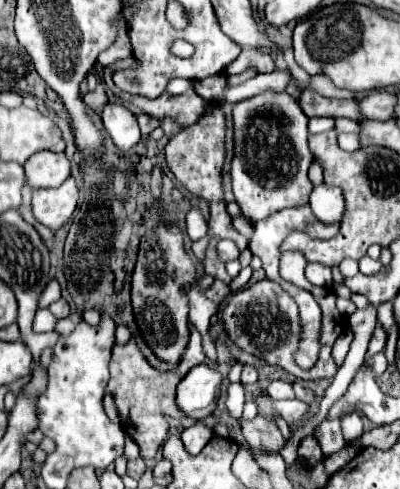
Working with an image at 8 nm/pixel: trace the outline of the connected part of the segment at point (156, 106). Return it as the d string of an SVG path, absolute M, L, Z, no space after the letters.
M115 61L113 65L105 67L105 83L109 85L109 89L121 97L123 101L129 101L133 103L135 107L139 107L143 113L151 115L151 117L157 117L157 119L165 119L165 117L173 117L173 119L179 119L181 125L193 125L201 119L201 113L205 113L205 105L209 105L209 101L205 101L203 97L199 97L193 89L185 91L183 95L169 95L169 93L163 93L161 97L157 99L147 99L140 95L134 95L131 97L129 93L123 93L119 91L113 81L111 81L111 73L115 69L123 67L123 61Z

